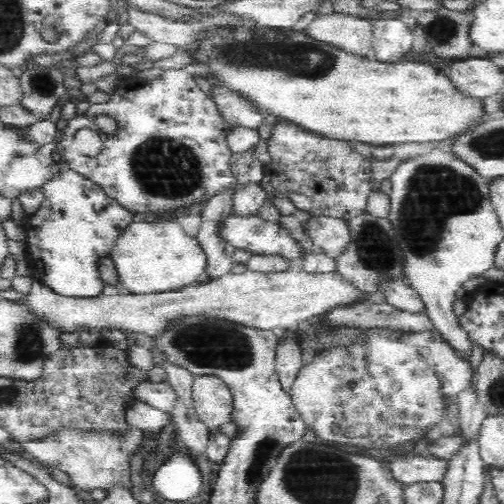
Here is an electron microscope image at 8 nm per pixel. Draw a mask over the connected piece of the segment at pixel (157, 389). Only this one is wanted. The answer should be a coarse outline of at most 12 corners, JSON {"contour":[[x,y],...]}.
{"contour":[[145,381],[130,390],[136,401],[170,414],[176,394],[167,382]]}

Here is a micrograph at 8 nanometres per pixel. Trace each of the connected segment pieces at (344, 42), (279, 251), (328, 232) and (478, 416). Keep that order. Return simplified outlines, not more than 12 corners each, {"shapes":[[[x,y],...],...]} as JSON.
{"shapes":[[[345,13],[316,15],[304,33],[366,59],[372,21]],[[230,210],[216,237],[253,254],[303,258],[279,223]],[[312,216],[304,234],[316,250],[336,257],[348,244],[345,220]],[[472,387],[455,396],[460,435],[479,436],[489,418]]]}

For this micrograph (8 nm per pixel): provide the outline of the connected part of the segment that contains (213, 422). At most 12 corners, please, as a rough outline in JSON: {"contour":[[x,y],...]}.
{"contour":[[196,376],[192,399],[210,431],[230,421],[228,385],[216,376]]}

